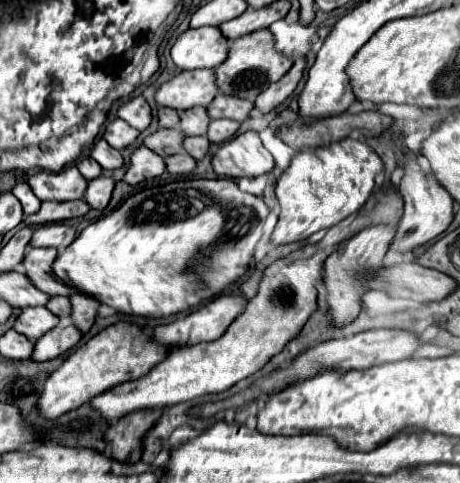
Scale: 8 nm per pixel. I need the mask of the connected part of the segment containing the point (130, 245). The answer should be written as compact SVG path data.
M230 178L214 180L180 180L164 186L142 190L130 196L118 210L100 218L82 230L82 234L58 252L54 274L76 288L90 294L106 306L124 314L164 318L186 312L222 294L232 282L246 274L248 262L262 236L268 206L262 198L242 192Z

